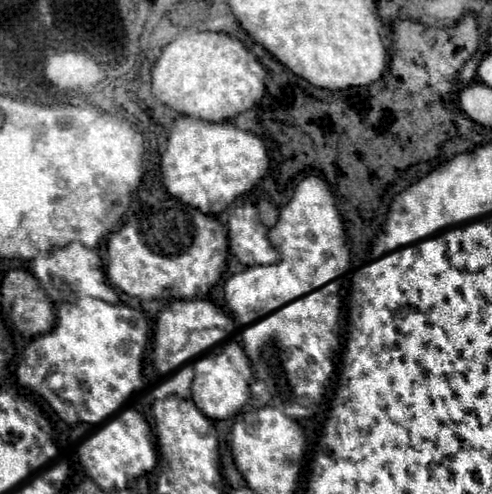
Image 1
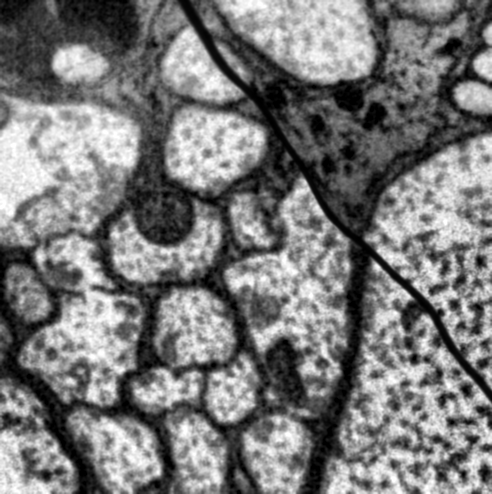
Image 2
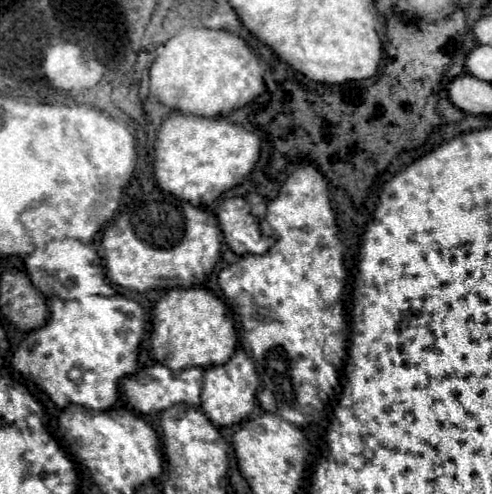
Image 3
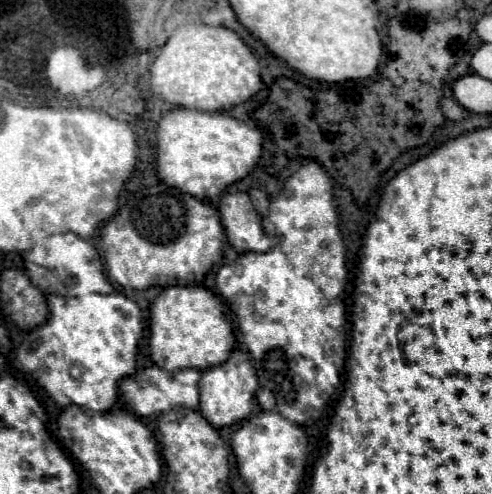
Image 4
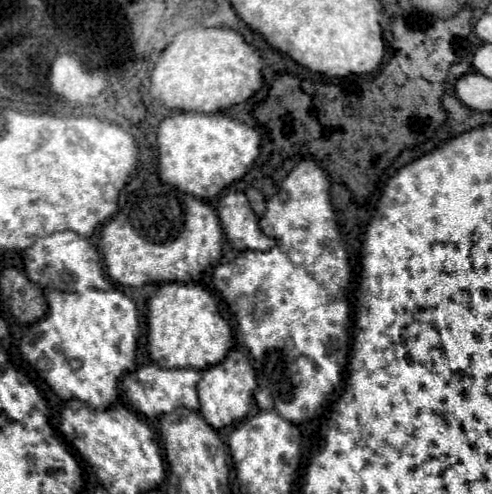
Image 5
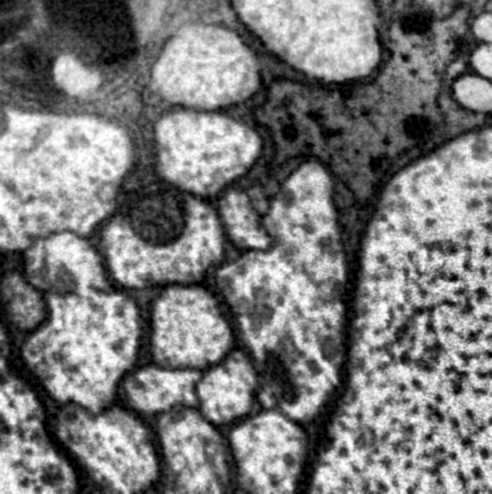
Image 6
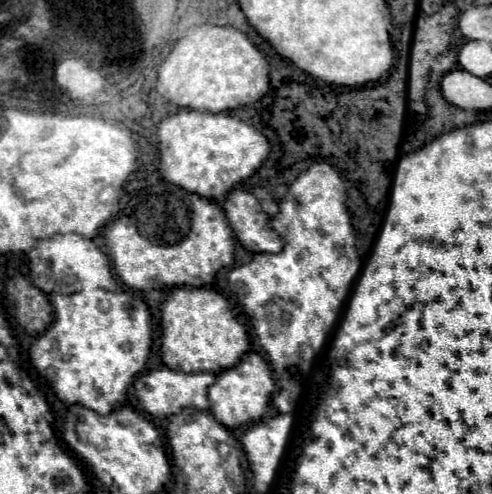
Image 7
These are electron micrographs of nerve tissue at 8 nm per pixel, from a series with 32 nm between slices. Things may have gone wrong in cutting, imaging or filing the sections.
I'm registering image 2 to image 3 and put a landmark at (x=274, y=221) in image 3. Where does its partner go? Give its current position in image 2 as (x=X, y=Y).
(x=283, y=216)

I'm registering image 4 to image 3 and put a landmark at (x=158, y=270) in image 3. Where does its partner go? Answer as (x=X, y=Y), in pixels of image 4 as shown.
(x=156, y=267)

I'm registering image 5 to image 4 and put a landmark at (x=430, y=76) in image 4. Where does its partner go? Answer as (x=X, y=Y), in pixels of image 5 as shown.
(x=433, y=75)

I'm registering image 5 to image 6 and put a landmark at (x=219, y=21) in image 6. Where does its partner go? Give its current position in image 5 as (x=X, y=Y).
(x=219, y=23)

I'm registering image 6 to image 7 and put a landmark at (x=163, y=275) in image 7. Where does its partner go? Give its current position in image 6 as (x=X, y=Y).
(x=155, y=273)

